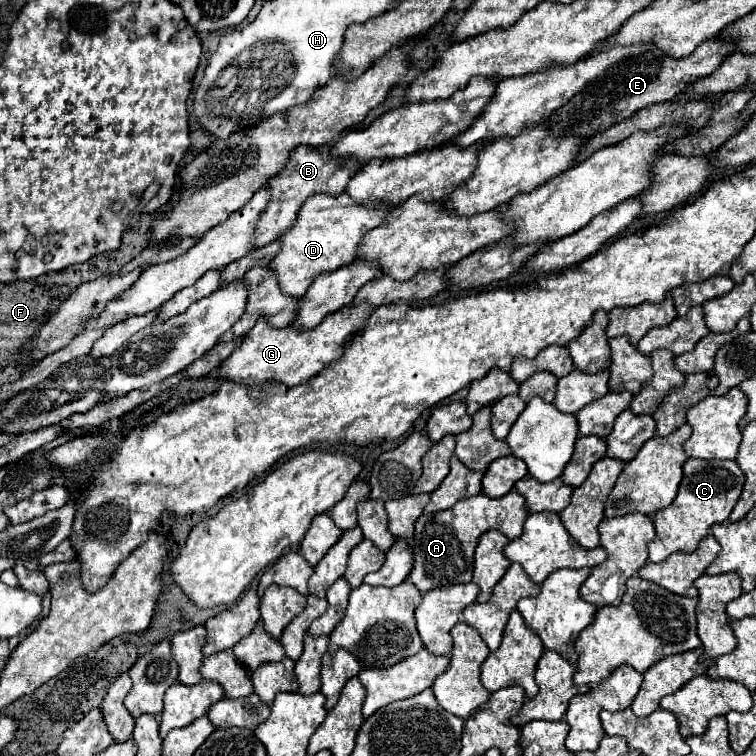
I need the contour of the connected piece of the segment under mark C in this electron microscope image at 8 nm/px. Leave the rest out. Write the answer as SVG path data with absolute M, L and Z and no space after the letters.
M688 458L684 464L684 478L674 502L658 510L652 518L656 526L656 538L650 546L650 562L662 562L672 552L692 552L700 540L708 536L710 526L726 522L744 486L744 472L734 460L696 460Z

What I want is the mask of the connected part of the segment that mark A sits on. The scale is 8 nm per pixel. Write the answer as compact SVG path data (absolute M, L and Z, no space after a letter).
M508 492L502 498L488 498L486 494L476 494L468 500L456 502L452 508L424 514L416 522L414 530L414 568L408 574L408 580L424 594L434 590L436 586L450 586L450 584L466 584L472 582L472 562L474 562L474 548L478 536L488 530L498 530L510 540L522 534L524 520L528 518L528 510L524 506L524 498L518 492Z

